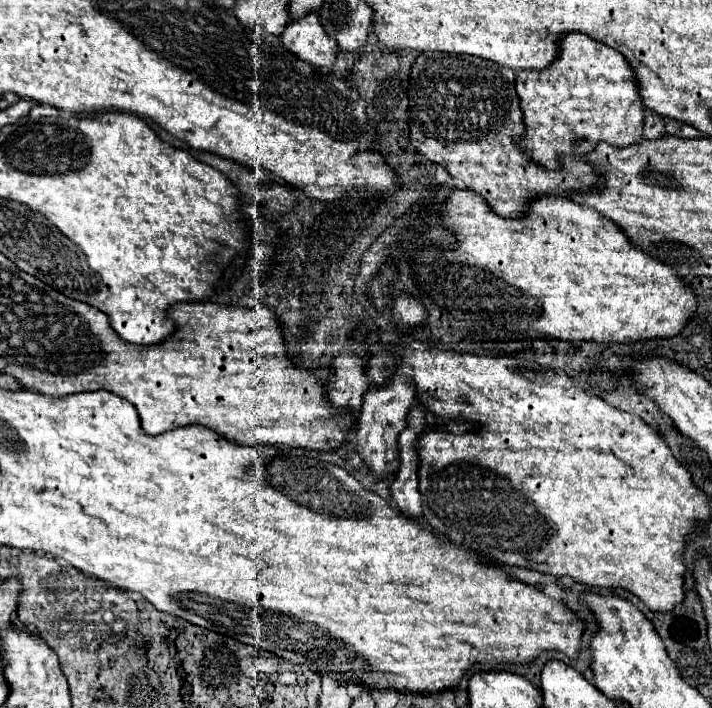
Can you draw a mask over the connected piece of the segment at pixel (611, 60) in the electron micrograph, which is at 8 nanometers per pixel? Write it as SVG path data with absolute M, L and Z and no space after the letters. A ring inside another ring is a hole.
M582 32L562 36L558 56L544 70L516 72L516 92L524 114L524 134L514 140L542 166L558 166L560 156L584 156L598 142L624 148L642 140L646 110L630 64L620 52Z

